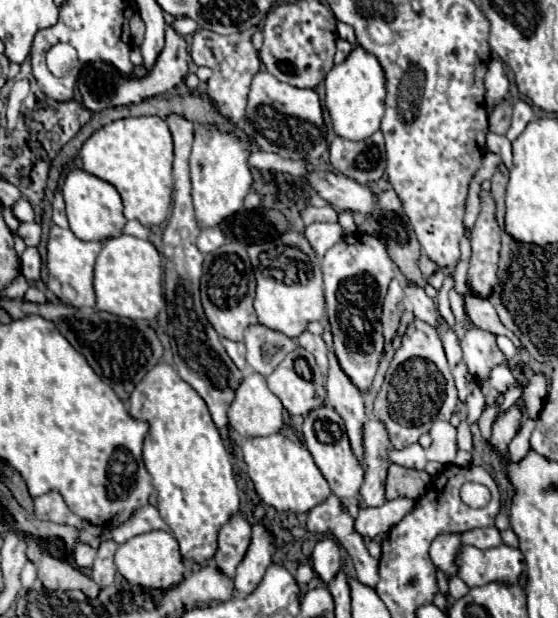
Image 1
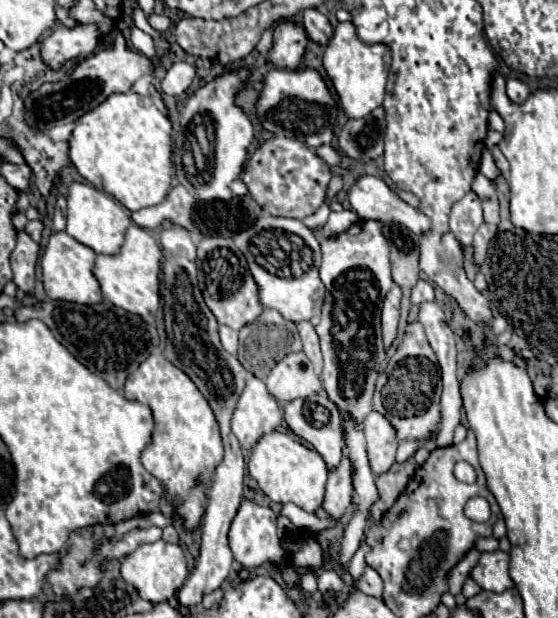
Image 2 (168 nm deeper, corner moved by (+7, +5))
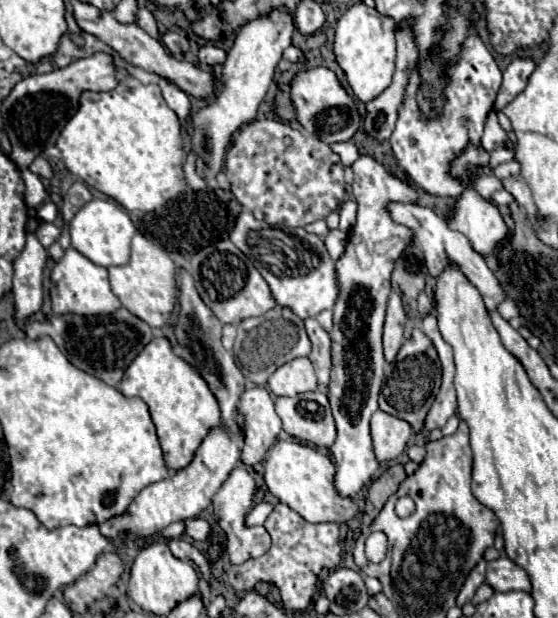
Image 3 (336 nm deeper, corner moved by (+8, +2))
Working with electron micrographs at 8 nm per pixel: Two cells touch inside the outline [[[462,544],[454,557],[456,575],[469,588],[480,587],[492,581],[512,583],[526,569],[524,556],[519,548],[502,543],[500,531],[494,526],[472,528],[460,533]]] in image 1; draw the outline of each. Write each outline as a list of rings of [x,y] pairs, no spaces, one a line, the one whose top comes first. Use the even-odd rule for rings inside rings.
[[[494,526],[472,528],[466,532],[460,533],[461,541],[463,544],[475,546],[481,550],[500,546],[502,538],[500,531]]]
[[[462,543],[457,549],[454,563],[457,577],[470,589],[492,581],[512,583],[526,569],[521,550],[504,543],[486,550]]]

